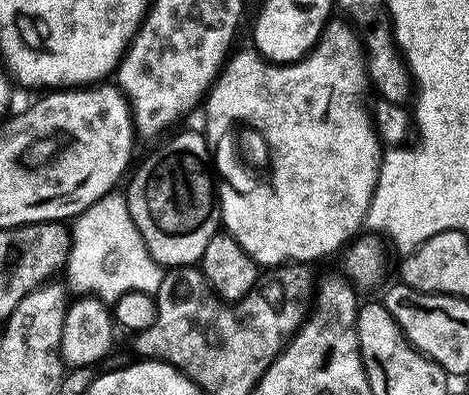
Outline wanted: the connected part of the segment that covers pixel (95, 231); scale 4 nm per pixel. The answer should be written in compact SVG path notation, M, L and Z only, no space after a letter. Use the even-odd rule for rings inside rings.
M110 193L90 208L77 214L70 226L70 237L72 248L68 252L66 263L66 271L68 270L66 285L69 291L80 296L94 295L109 304L114 304L119 298L126 296L126 292L146 292L153 296L158 292L166 273L165 267L159 266L150 256L142 240L142 232L138 232L130 216L128 199L123 193Z

